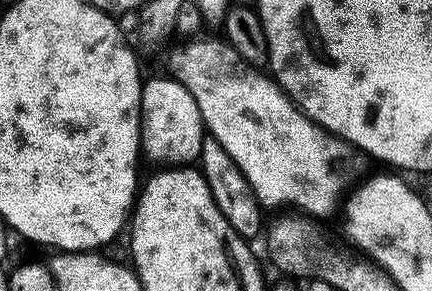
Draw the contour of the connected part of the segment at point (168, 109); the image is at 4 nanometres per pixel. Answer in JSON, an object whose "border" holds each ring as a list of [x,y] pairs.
{"border":[[[172,76],[153,78],[141,88],[141,149],[144,157],[157,164],[172,164],[181,168],[201,157],[201,145],[207,137],[205,122],[201,119],[195,96],[182,82]]]}

